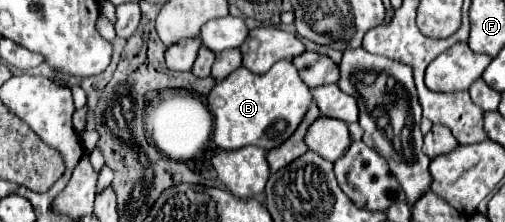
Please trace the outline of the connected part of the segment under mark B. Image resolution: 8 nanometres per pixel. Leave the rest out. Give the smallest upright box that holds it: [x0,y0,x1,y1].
[208,60,312,150]

